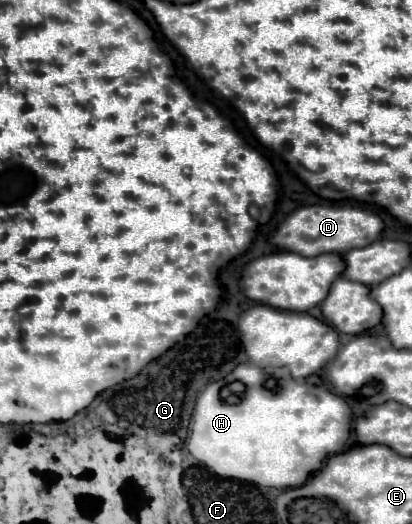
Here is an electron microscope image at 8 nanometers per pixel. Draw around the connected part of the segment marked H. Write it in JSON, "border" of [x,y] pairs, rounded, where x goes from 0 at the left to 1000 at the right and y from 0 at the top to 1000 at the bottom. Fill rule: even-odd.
{"border":[[[583,693],[553,719],[510,731],[481,754],[451,849],[481,884],[534,910],[704,933],[743,922],[786,876],[835,857],[850,838],[850,803],[854,781],[835,758],[709,723],[694,700],[636,704]],[[568,727],[592,731],[597,746],[573,769],[549,769],[539,742]]]}

